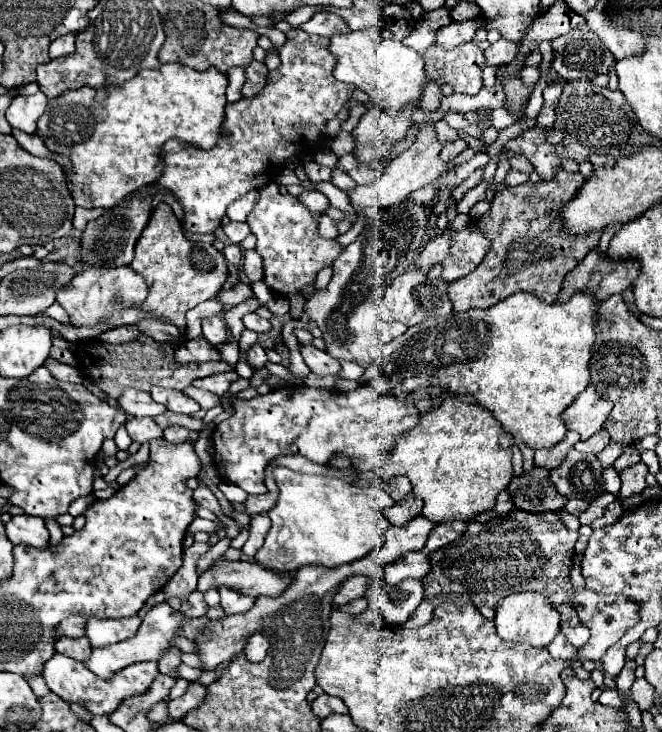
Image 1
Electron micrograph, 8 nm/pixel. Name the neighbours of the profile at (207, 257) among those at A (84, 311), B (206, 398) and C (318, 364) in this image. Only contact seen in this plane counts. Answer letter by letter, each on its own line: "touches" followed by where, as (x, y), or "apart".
A: touches (145, 281)
B: apart
C: apart

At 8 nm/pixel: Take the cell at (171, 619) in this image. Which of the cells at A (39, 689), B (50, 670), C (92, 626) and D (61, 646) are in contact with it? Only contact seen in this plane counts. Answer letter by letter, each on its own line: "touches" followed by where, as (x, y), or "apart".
A: apart
B: touches (117, 670)
C: touches (119, 640)
D: touches (90, 656)

